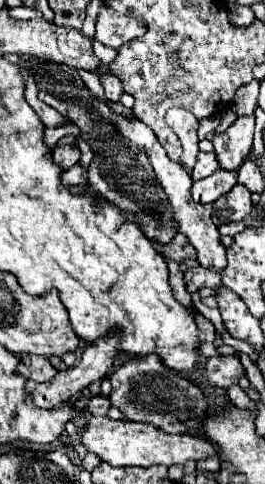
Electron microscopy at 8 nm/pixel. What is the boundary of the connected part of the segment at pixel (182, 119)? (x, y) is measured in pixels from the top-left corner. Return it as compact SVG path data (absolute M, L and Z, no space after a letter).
M169 109L165 115L167 125L173 129L173 133L179 137L181 145L183 145L183 155L181 155L181 165L187 169L193 169L195 165L195 157L199 153L199 139L197 139L197 127L199 121L195 119L193 113L185 111L185 109Z

